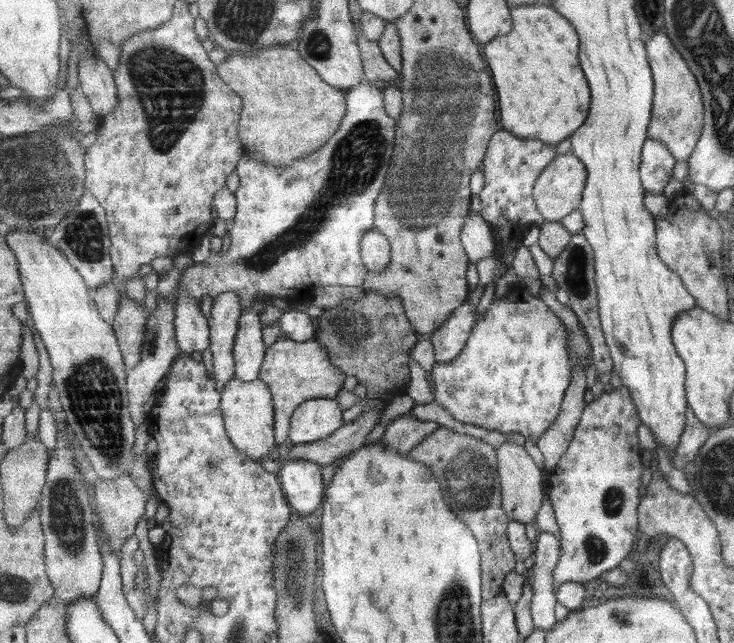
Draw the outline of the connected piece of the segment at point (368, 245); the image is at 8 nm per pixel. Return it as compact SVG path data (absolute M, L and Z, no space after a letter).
M373 229L363 237L362 257L370 272L383 272L389 266L392 248L382 231Z

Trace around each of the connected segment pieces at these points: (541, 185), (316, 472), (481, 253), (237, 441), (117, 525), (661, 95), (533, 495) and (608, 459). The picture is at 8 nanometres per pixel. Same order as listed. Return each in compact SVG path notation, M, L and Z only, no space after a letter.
M571 152L560 154L541 173L534 188L538 209L549 222L561 222L562 218L578 208L582 200L582 190L586 184L586 169L583 163Z
M289 461L279 471L287 500L301 516L319 510L326 494L323 466L311 461Z
M471 211L467 217L462 230L462 243L471 263L496 256L498 252L496 233L482 215L475 211Z
M239 378L222 388L222 413L226 422L229 438L247 458L260 463L263 458L273 454L278 447L275 432L274 396L263 380L243 382Z
M123 473L116 479L105 480L99 476L94 476L94 487L96 492L94 506L96 506L96 514L100 520L100 530L106 534L106 538L110 540L108 544L114 553L120 557L122 556L122 548L128 537L133 537L138 528L138 522L142 520L147 508L149 498L158 496L158 492L154 486L150 488L149 492L143 490L142 487L135 482L131 473Z
M663 32L653 34L651 40L647 39L644 42L644 47L653 83L647 137L661 142L676 161L687 160L699 138L703 122L699 88L695 84L695 78L689 74L687 64L671 48L671 42L667 40L667 36Z
M506 442L497 449L499 460L499 474L502 484L502 505L511 520L523 524L534 524L538 512L546 500L543 493L543 470L535 464L535 460L527 454L527 450L517 442Z
M619 386L619 388L612 388L609 392L602 392L600 396L595 399L591 399L591 402L586 404L586 408L583 409L583 414L581 420L578 421L578 426L574 430L573 440L570 441L570 444L567 446L566 453L564 453L561 457L561 461L558 466L550 472L550 475L547 478L548 487L548 495L552 500L552 505L554 506L556 512L556 519L559 523L559 532L561 536L561 541L559 541L559 562L554 570L554 579L556 586L562 584L562 582L576 582L583 583L589 580L593 580L593 578L597 578L601 576L603 572L607 572L611 570L611 568L617 567L617 564L626 558L627 554L629 554L629 550L631 550L631 546L633 546L633 540L635 540L635 532L638 530L638 522L637 522L637 505L639 502L639 486L641 483L639 481L639 477L641 476L641 472L643 470L643 465L641 465L641 460L639 460L641 456L641 449L639 448L639 444L637 443L637 435L635 434L635 430L637 430L637 426L639 426L640 420L638 414L636 413L636 408L632 403L631 397L629 396L629 392L623 386Z

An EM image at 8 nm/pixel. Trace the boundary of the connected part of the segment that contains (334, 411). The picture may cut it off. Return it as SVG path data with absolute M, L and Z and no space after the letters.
M312 399L294 412L290 440L295 445L312 443L326 439L343 425L343 411L337 400Z

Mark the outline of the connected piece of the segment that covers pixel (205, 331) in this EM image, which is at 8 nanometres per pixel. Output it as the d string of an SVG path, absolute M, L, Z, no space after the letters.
M187 290L178 298L175 327L178 332L179 349L183 354L203 352L210 348L210 325L203 316L198 300Z

